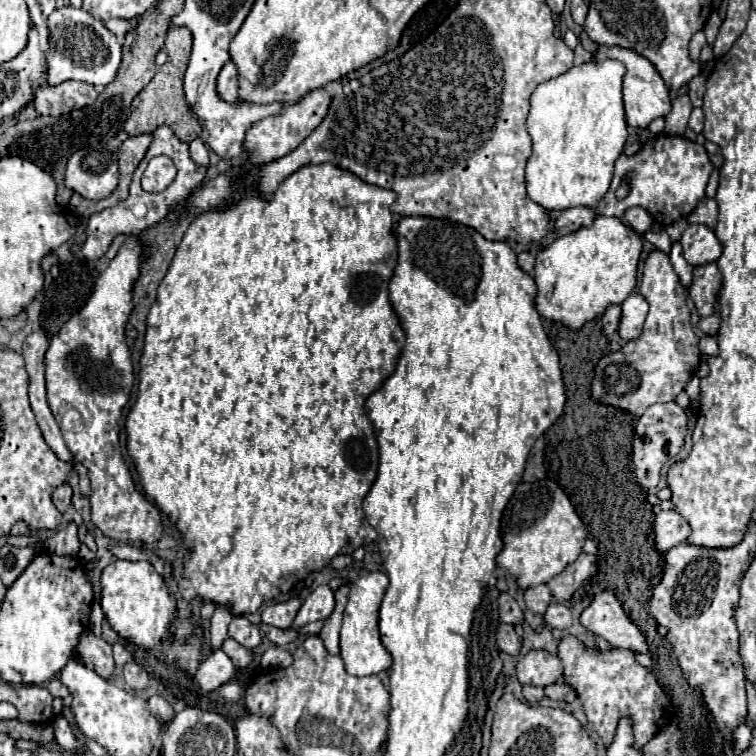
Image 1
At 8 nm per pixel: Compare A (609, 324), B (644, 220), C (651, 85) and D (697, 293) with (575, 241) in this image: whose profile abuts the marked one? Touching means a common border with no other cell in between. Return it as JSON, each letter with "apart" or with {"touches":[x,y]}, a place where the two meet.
{"A":{"touches":[606,308]},"B":{"touches":[631,226]},"C":"apart","D":"apart"}

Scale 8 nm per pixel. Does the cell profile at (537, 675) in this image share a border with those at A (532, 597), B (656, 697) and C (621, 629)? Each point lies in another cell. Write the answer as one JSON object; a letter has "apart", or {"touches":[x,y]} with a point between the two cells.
{"A":"apart","B":{"touches":[561,664]},"C":"apart"}

